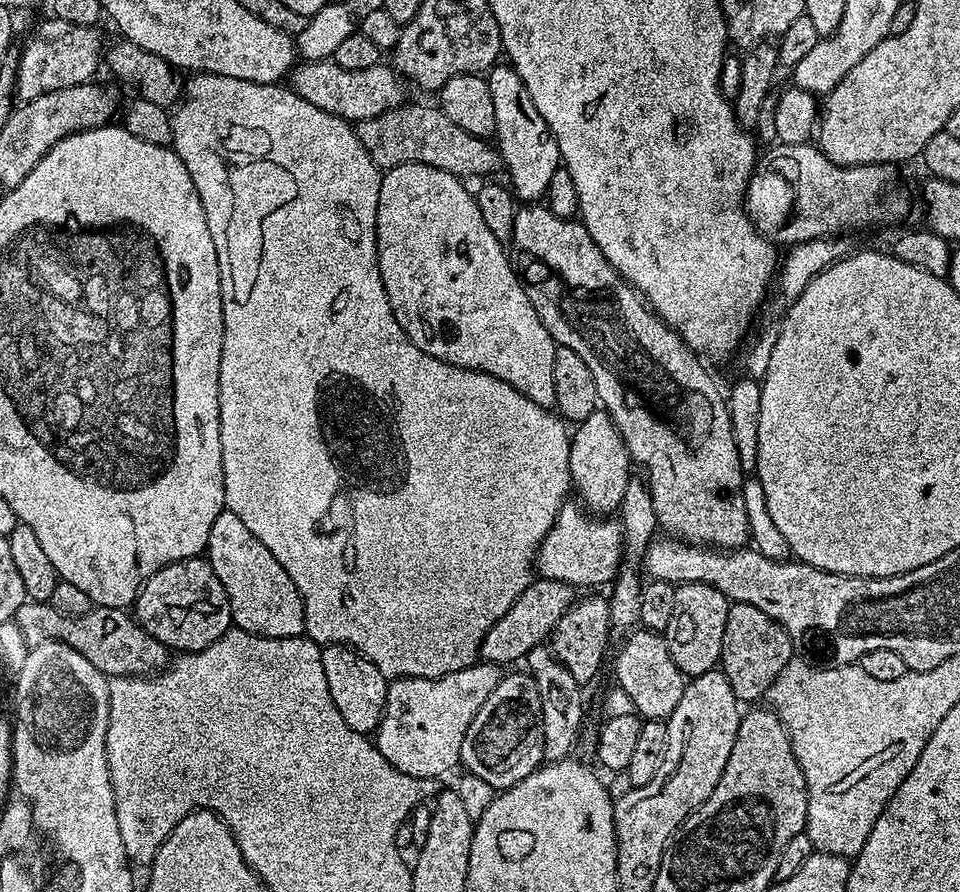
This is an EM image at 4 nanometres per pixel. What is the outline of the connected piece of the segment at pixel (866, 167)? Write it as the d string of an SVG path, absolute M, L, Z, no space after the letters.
M807 142L798 145L788 145L777 143L775 146L769 147L768 153L763 153L762 159L757 163L756 170L752 174L746 193L746 211L752 217L752 223L756 225L757 230L772 241L777 246L795 246L797 244L805 244L811 240L827 240L829 238L839 237L839 232L848 232L851 228L868 228L871 224L880 224L883 220L900 220L908 212L908 196L900 189L900 180L896 177L897 169L890 164L854 164L851 166L841 166L835 164L834 161L820 151L815 143Z

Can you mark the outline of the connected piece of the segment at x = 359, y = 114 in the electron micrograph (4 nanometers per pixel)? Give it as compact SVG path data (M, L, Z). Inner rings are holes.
M333 59L300 62L290 73L290 87L306 98L306 102L314 102L318 110L326 110L326 114L334 114L343 120L359 122L366 118L378 118L380 114L401 107L406 100L405 81L386 64L375 64L370 70L342 70L342 66L338 66Z

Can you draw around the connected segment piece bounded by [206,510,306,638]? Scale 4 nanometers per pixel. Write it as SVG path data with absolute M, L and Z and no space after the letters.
M227 510L218 514L210 530L206 559L230 598L235 627L266 638L305 635L304 596L298 586L294 586L290 574L282 570L282 562L278 562L278 558L250 534L238 514Z

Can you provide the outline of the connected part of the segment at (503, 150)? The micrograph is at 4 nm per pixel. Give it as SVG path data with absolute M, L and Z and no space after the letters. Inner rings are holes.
M504 62L497 63L487 73L486 79L490 86L490 99L494 102L494 144L506 172L508 168L510 187L517 201L543 201L547 197L550 180L562 166L558 142L546 126L542 114L538 114L538 106L534 106L530 90L526 90L522 78L518 78L512 67Z

